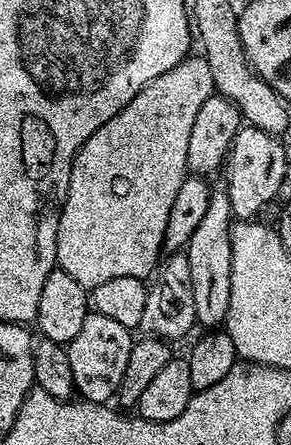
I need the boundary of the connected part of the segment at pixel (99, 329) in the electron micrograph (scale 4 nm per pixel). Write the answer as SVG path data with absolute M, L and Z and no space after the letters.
M91 311L84 318L84 324L80 326L76 336L65 345L66 361L74 379L74 390L83 401L106 404L117 397L124 370L128 370L131 343L131 329L120 326L120 322L104 318L104 314L95 311Z

